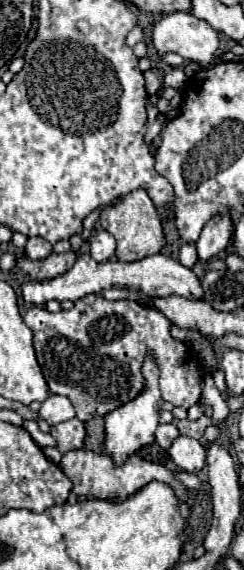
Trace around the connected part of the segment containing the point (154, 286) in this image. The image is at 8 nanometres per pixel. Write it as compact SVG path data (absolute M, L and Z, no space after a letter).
M79 254L75 266L45 282L27 282L23 286L23 300L27 304L45 304L49 300L79 300L87 294L97 294L105 288L121 288L131 292L143 292L143 294L159 294L159 296L171 296L179 294L189 300L203 300L203 288L199 278L191 268L185 268L181 262L167 258L163 254L153 254L137 262L121 262L121 260L109 260L109 262L95 262L89 254Z

